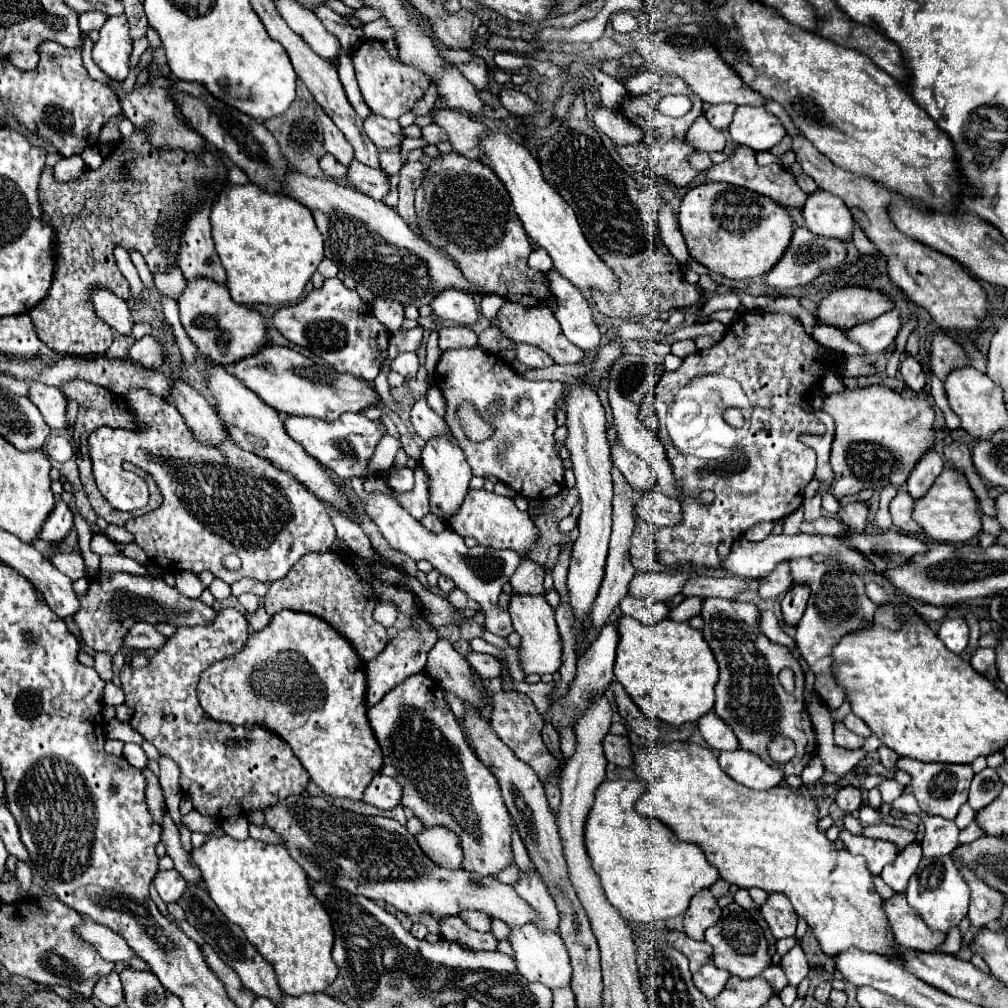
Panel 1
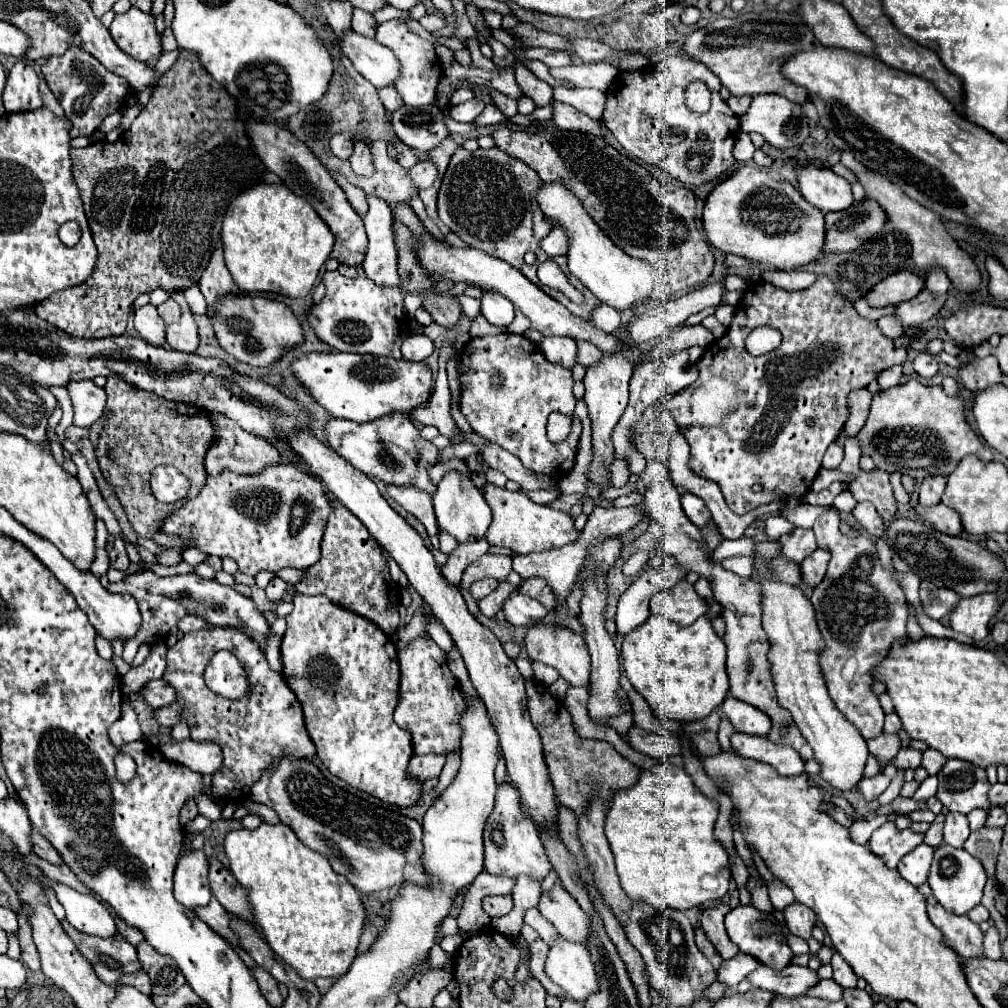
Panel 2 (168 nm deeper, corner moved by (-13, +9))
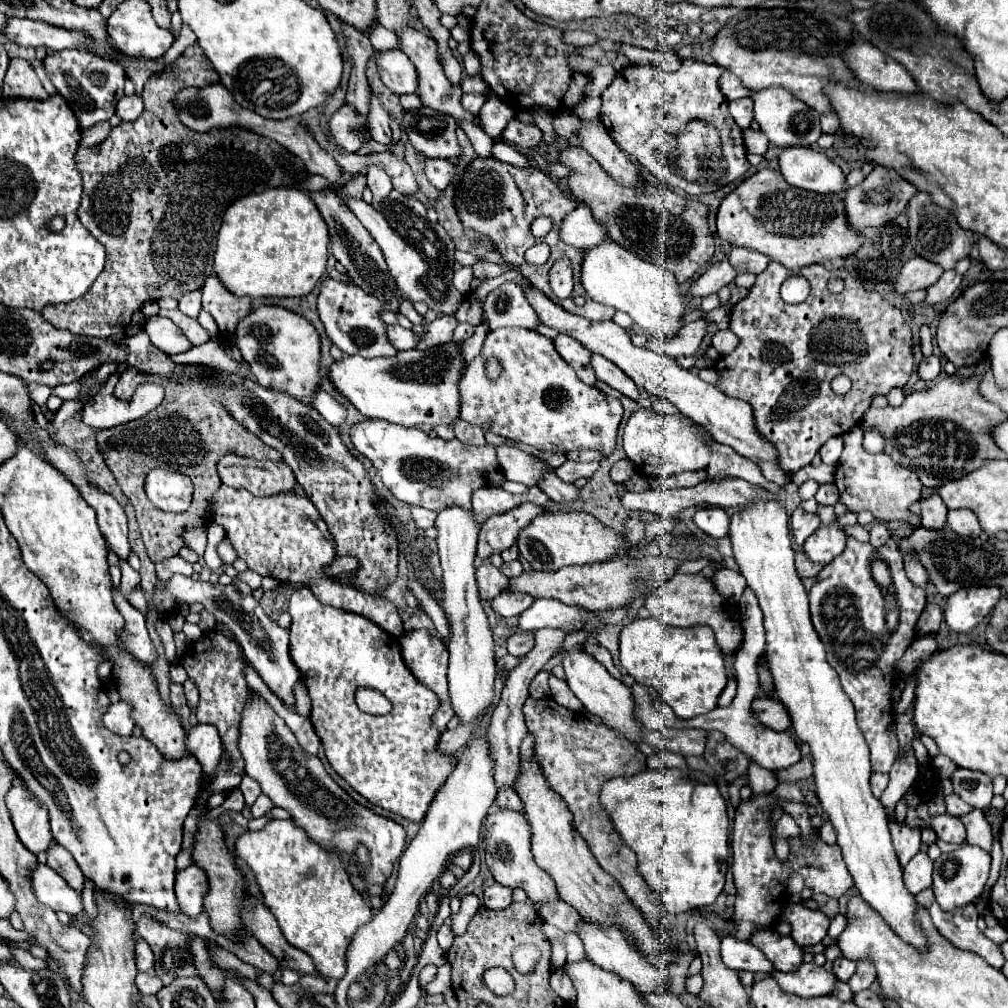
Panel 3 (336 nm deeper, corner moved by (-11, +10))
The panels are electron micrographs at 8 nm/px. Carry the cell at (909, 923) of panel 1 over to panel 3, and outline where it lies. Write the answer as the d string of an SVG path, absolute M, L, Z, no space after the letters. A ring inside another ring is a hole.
M934 903L928 911L930 911L932 923L936 925L936 929L952 945L956 945L958 949L972 951L972 953L980 955L982 959L986 959L996 969L1000 969L1004 965L1004 957L1002 957L1000 947L994 941L990 941L988 937L984 937L984 933L976 925L978 911L974 905L962 907L962 911L944 913L938 907L938 903Z

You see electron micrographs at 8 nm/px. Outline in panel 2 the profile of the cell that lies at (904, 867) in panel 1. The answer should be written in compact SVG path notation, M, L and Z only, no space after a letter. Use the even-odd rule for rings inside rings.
M920 844L916 850L912 850L908 856L904 856L898 864L898 872L904 880L908 880L912 886L920 886L928 878L928 868L932 864L934 850L928 844Z

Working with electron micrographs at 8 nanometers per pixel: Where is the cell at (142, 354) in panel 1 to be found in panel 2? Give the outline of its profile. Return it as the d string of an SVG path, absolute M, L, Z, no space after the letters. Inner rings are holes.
M183 291L173 292L170 295L181 307L182 316L176 324L170 324L166 328L168 346L180 352L196 352L200 340L198 340L198 328L194 322L194 316L190 314L190 308L185 300Z

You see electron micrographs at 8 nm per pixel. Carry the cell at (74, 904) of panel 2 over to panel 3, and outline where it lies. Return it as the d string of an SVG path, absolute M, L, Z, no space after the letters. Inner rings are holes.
M48 865L36 867L36 871L32 873L32 885L34 885L36 897L44 905L52 907L54 911L64 911L70 917L82 917L84 915L82 895L78 891L74 891L66 883L66 879L62 879Z

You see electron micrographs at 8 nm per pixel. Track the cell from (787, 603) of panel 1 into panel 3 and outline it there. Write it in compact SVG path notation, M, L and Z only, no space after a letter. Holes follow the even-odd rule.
M818 527L818 531L804 543L804 553L812 563L828 565L844 551L846 535L840 527Z

